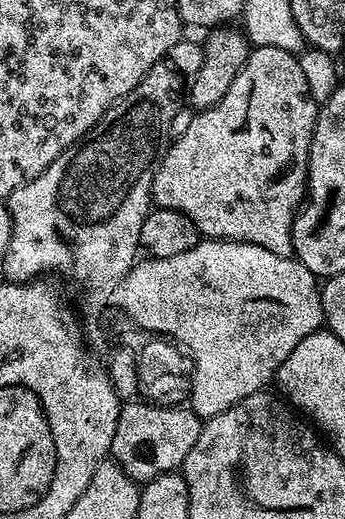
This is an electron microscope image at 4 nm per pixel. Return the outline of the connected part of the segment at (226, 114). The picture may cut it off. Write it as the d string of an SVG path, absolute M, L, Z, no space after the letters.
M254 46L248 52L247 61L237 71L237 79L225 91L225 99L208 109L200 109L188 120L183 134L174 138L166 146L165 152L160 156L155 174L151 180L151 200L160 209L176 209L181 211L199 228L200 234L207 239L222 239L225 241L248 241L250 245L265 247L265 251L273 251L273 255L289 257L294 254L293 247L293 223L295 215L299 212L308 196L307 188L307 160L309 151L313 143L313 131L315 130L315 121L319 117L319 105L309 95L309 83L305 83L305 75L301 72L299 58L289 51L281 51L281 47L261 47Z

